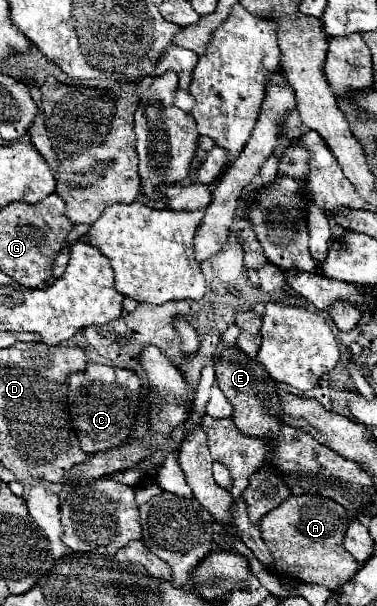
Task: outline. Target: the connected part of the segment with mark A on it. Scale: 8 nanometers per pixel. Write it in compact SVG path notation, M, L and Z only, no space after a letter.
M304 494L290 496L270 514L266 514L266 518L260 522L260 532L274 556L276 572L296 580L326 586L328 590L338 590L342 582L348 582L358 570L358 564L342 544L348 524L350 516L340 504L324 496Z

